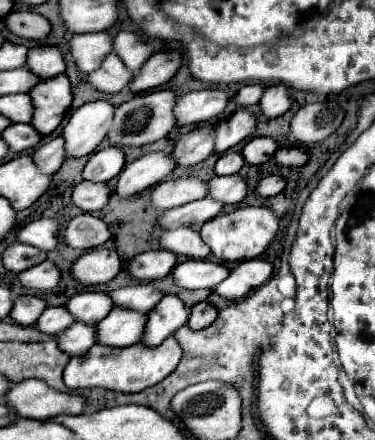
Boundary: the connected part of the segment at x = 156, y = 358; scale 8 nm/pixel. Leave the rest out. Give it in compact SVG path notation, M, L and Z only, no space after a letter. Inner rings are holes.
M168 338L168 342L162 342L160 346L146 346L142 342L128 346L128 348L112 348L112 346L102 346L96 344L92 346L84 356L74 356L70 358L66 370L64 370L64 384L72 390L80 388L108 388L108 390L118 390L118 392L142 392L158 382L162 382L172 370L178 366L182 358L180 344L176 338Z

